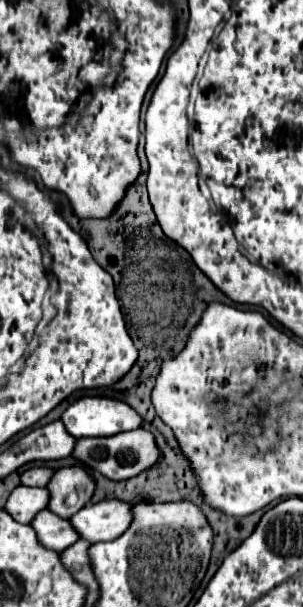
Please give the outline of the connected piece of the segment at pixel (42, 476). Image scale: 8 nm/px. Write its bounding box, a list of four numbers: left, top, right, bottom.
[20,467,54,487]

